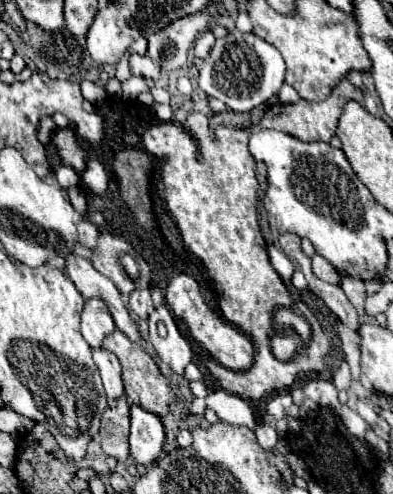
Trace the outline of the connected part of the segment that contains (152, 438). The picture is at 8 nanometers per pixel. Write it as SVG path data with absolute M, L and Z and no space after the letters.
M131 405L129 447L135 463L151 465L161 453L163 441L165 441L165 431L161 419L137 405Z

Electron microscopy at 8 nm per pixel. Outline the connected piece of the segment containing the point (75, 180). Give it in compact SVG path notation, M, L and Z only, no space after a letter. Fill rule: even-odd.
M61 165L57 171L55 171L55 177L57 177L57 183L63 187L63 189L69 189L73 185L79 185L79 173L69 167L69 165Z

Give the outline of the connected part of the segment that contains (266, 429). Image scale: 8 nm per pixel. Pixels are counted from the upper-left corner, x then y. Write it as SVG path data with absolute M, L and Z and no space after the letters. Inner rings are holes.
M257 423L255 433L257 433L257 439L259 439L259 443L261 443L263 449L275 451L275 445L277 445L277 441L279 441L279 435L277 435L277 431L275 431L273 427L269 427L269 425L265 425L265 423Z

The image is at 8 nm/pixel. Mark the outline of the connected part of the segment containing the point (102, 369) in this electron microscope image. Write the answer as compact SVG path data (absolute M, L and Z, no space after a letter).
M99 347L99 349L93 349L93 361L95 361L95 365L97 365L99 373L101 373L107 397L117 399L117 395L123 395L125 389L123 389L121 365L119 365L117 355L113 355L111 351Z

